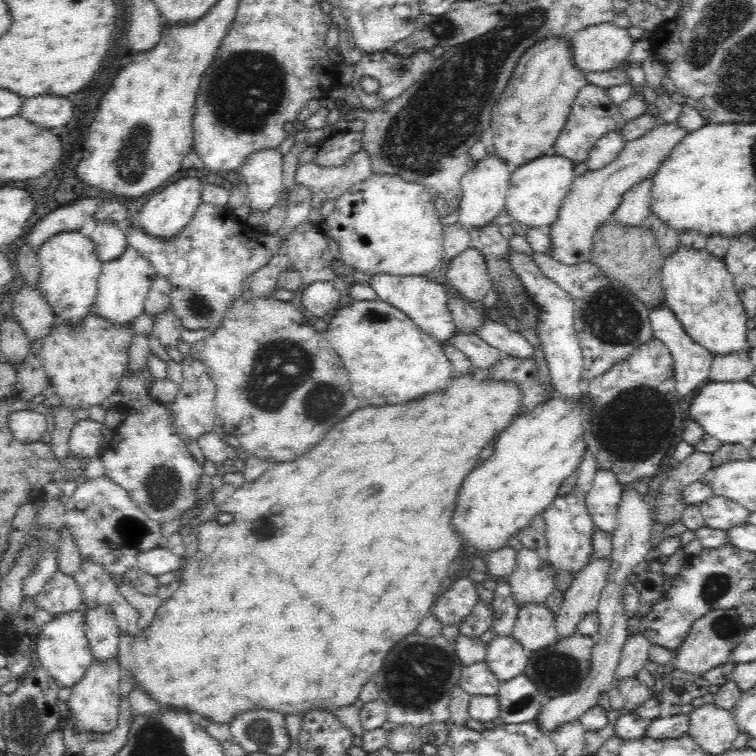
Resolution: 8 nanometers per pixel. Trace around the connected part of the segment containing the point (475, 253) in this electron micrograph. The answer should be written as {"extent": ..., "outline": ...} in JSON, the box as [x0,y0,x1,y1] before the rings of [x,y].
{"extent":[446,246,493,301],"outline":[[[474,246],[465,248],[446,262],[450,286],[468,301],[481,301],[493,288],[484,255]]]}

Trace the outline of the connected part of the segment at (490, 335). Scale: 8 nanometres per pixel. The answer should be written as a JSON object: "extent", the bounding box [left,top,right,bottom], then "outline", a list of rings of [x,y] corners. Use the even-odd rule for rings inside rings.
{"extent":[474,318,533,361],"outline":[[[483,318],[478,330],[474,330],[475,336],[489,344],[500,352],[498,361],[507,357],[532,358],[533,346],[520,334],[512,332],[507,326],[497,320]]]}

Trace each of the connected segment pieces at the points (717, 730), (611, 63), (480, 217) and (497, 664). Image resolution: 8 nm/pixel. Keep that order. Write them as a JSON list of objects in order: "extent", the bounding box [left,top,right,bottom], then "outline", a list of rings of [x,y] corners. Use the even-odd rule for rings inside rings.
[{"extent":[687,703,739,755],"outline":[[[704,703],[687,716],[687,734],[701,746],[707,755],[719,755],[731,748],[739,730],[730,710],[720,708],[716,703]]]},{"extent":[570,23,635,72],"outline":[[[600,23],[570,36],[574,63],[584,71],[604,72],[627,62],[635,40],[628,29],[612,23]]]},{"extent":[459,152,510,230],"outline":[[[496,152],[481,158],[461,178],[461,196],[459,200],[459,221],[468,230],[486,224],[505,208],[506,196],[510,186],[508,163]]]},{"extent":[485,634,528,682],"outline":[[[497,634],[487,642],[486,648],[485,661],[500,682],[523,674],[528,662],[527,652],[513,634]]]}]

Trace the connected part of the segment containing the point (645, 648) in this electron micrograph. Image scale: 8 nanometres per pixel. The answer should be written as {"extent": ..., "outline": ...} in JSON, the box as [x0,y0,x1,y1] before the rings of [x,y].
{"extent":[614,632,652,680],"outline":[[[640,632],[628,635],[621,650],[614,680],[636,675],[649,660],[650,646],[652,645],[652,642]]]}

